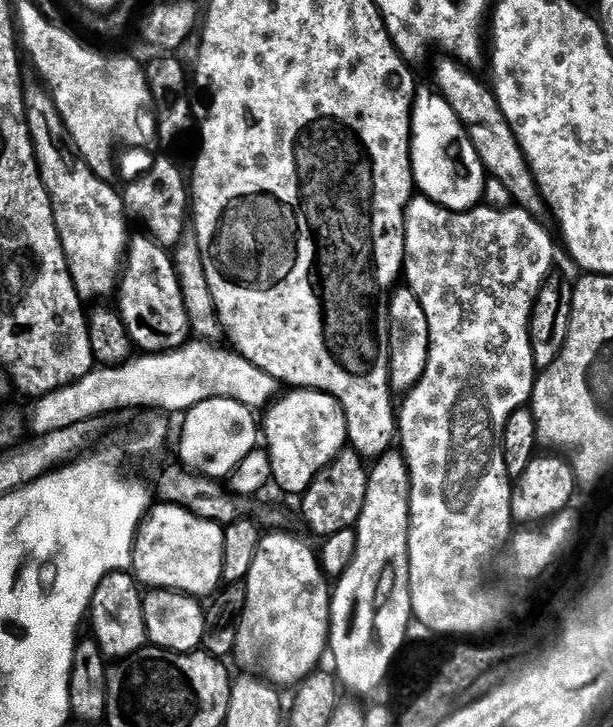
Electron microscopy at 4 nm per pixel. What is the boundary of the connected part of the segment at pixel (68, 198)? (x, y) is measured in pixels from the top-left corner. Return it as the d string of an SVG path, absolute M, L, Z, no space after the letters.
M25 87L24 101L42 182L52 199L54 222L58 226L72 280L81 300L103 301L108 298L104 296L117 291L128 251L130 231L124 197L117 189L116 192L112 189L109 181L98 178L98 174L86 166L70 138L70 130L66 130L66 122L62 122L62 114L58 114L58 106L54 106L51 96L43 87Z

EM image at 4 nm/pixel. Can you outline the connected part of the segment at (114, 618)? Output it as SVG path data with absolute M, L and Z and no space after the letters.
M131 571L110 572L106 578L102 578L92 599L90 624L91 620L92 628L96 631L93 632L94 638L109 661L127 661L144 651L150 640L144 613L144 596L141 585Z

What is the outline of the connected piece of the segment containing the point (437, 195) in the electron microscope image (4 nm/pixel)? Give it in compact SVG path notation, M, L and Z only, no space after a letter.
M417 87L416 101L412 104L412 177L419 195L449 208L452 212L466 212L475 208L484 199L484 181L486 173L484 164L478 158L478 150L474 150L474 142L470 142L464 124L454 114L450 102L436 91L435 87Z

